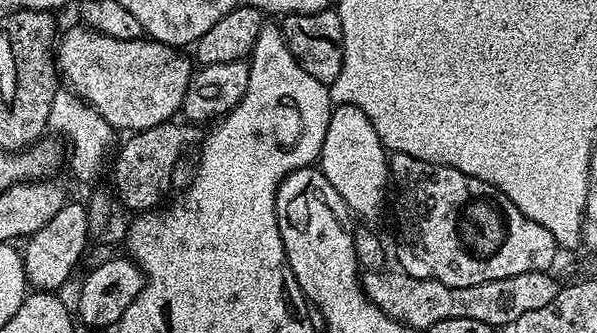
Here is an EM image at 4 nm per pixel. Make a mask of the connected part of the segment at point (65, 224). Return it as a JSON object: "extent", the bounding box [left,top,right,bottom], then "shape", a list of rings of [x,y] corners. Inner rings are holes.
{"extent":[22,201,89,292],"shape":[[[69,201],[61,209],[57,209],[53,221],[49,225],[41,225],[37,233],[26,240],[22,248],[23,268],[27,274],[28,284],[41,291],[58,292],[59,286],[70,277],[83,255],[83,250],[89,247],[89,215],[88,208],[82,203]]]}

